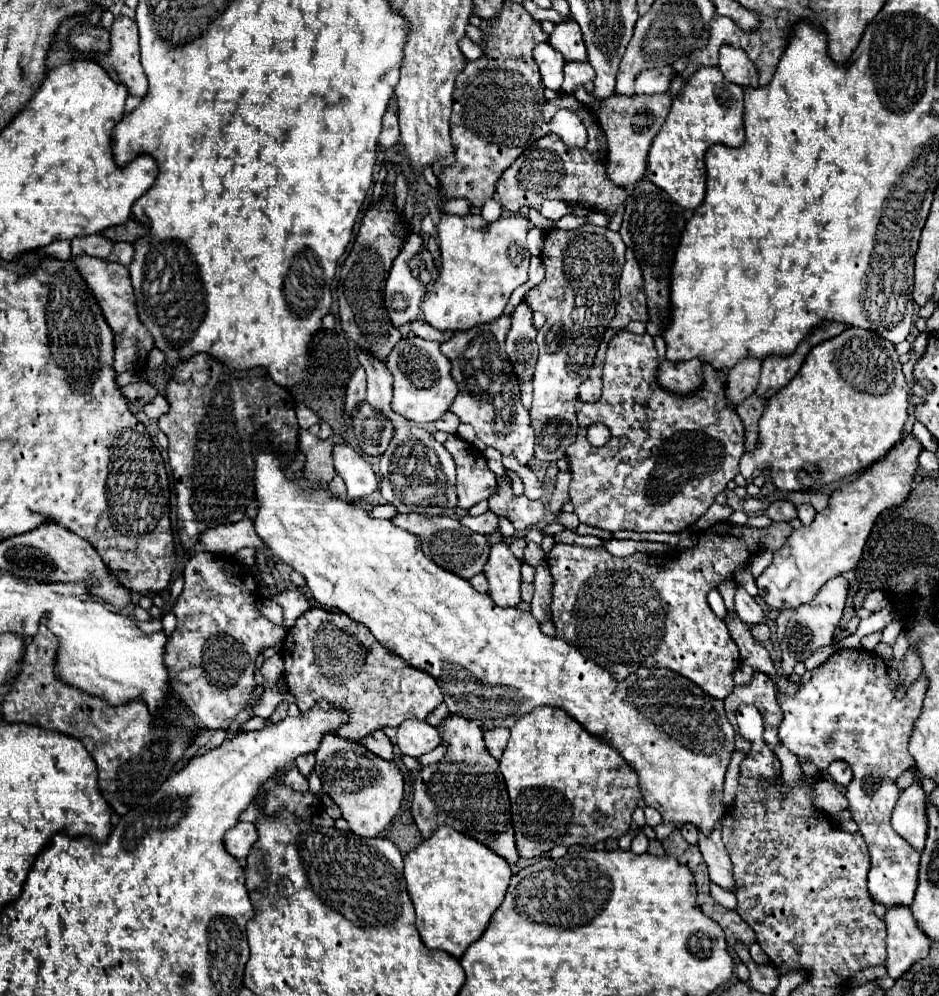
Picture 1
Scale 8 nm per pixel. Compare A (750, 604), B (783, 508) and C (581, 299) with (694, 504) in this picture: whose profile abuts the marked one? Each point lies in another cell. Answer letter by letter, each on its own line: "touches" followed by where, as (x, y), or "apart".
A: apart
B: apart
C: touches (576, 431)

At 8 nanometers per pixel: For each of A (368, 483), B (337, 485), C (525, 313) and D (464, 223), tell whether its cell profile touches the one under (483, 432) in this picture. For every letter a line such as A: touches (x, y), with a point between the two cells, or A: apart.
A: apart
B: apart
C: touches (507, 354)
D: touches (479, 323)

